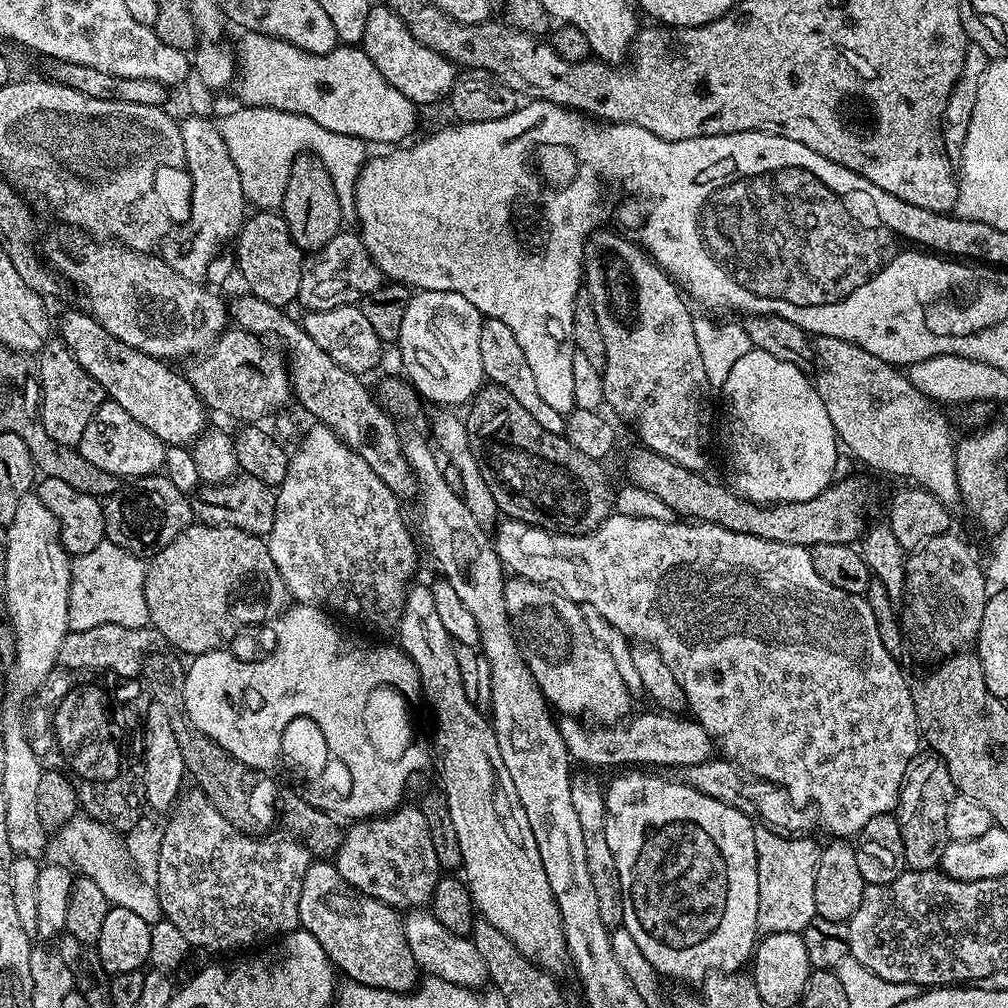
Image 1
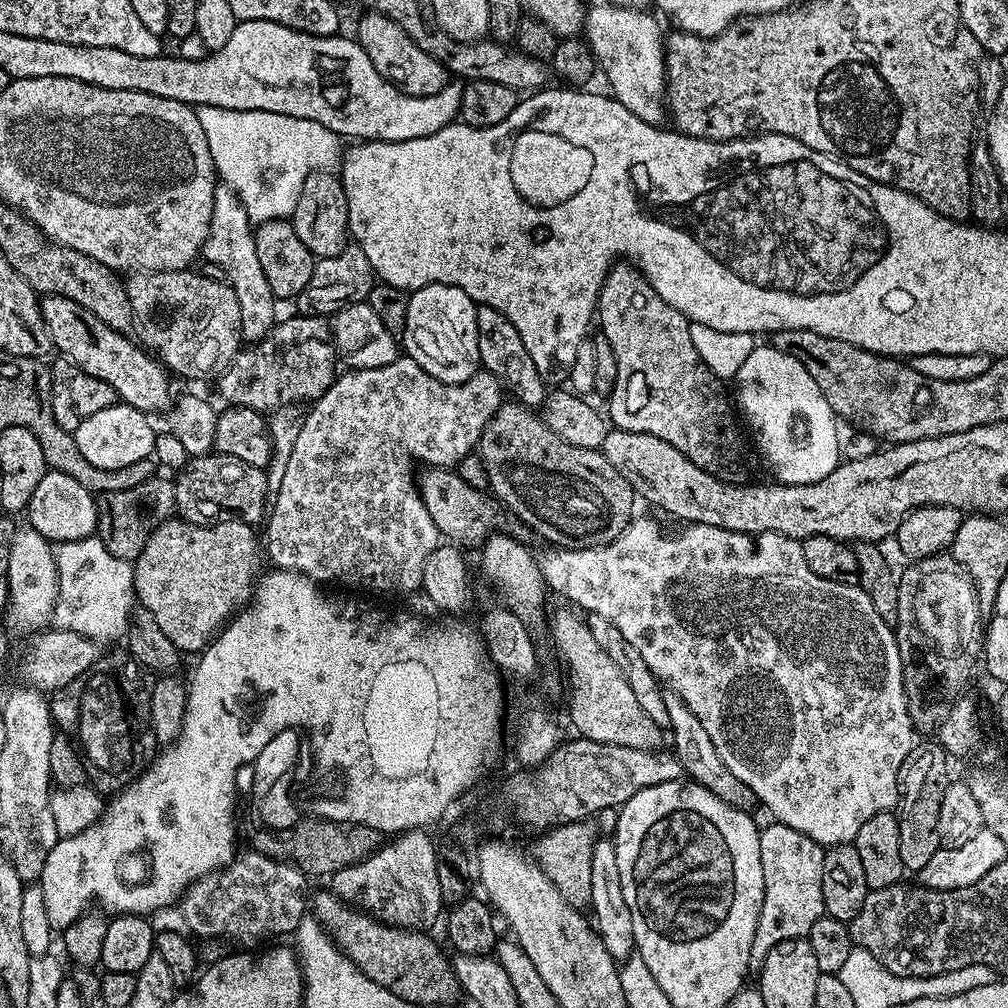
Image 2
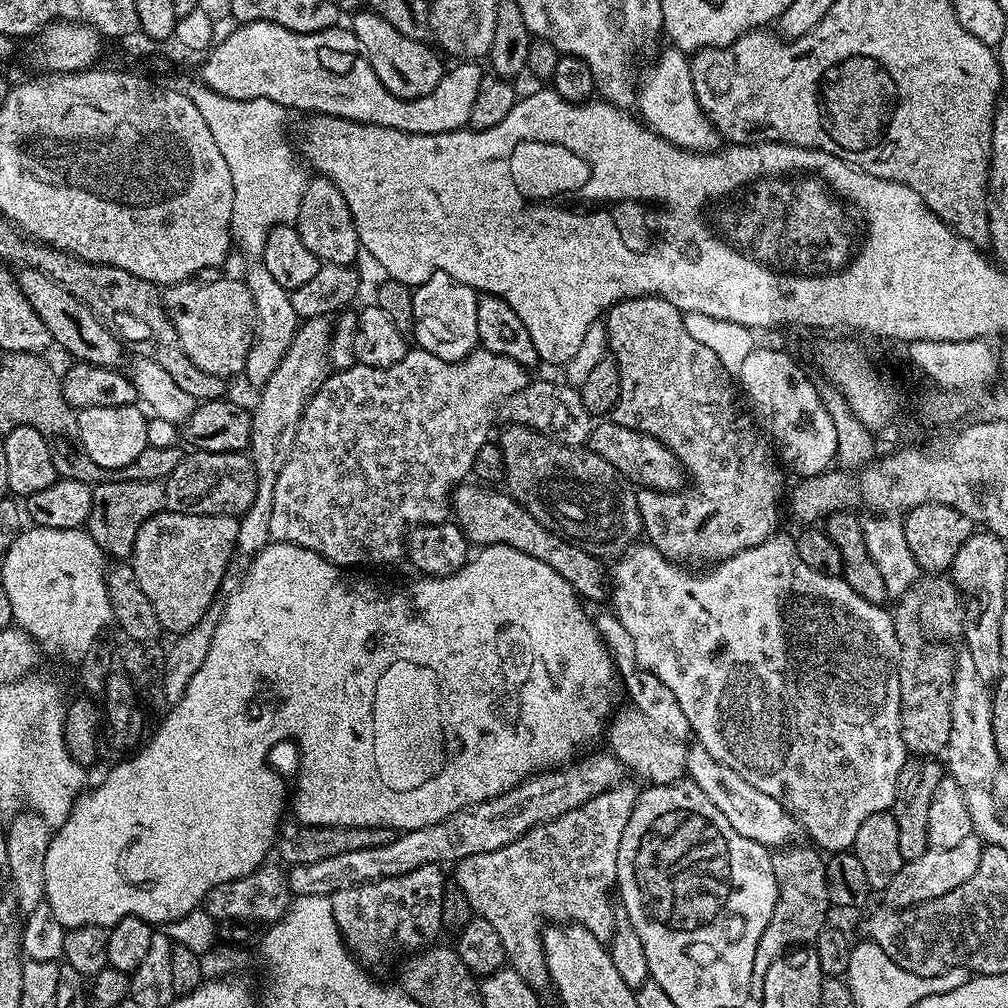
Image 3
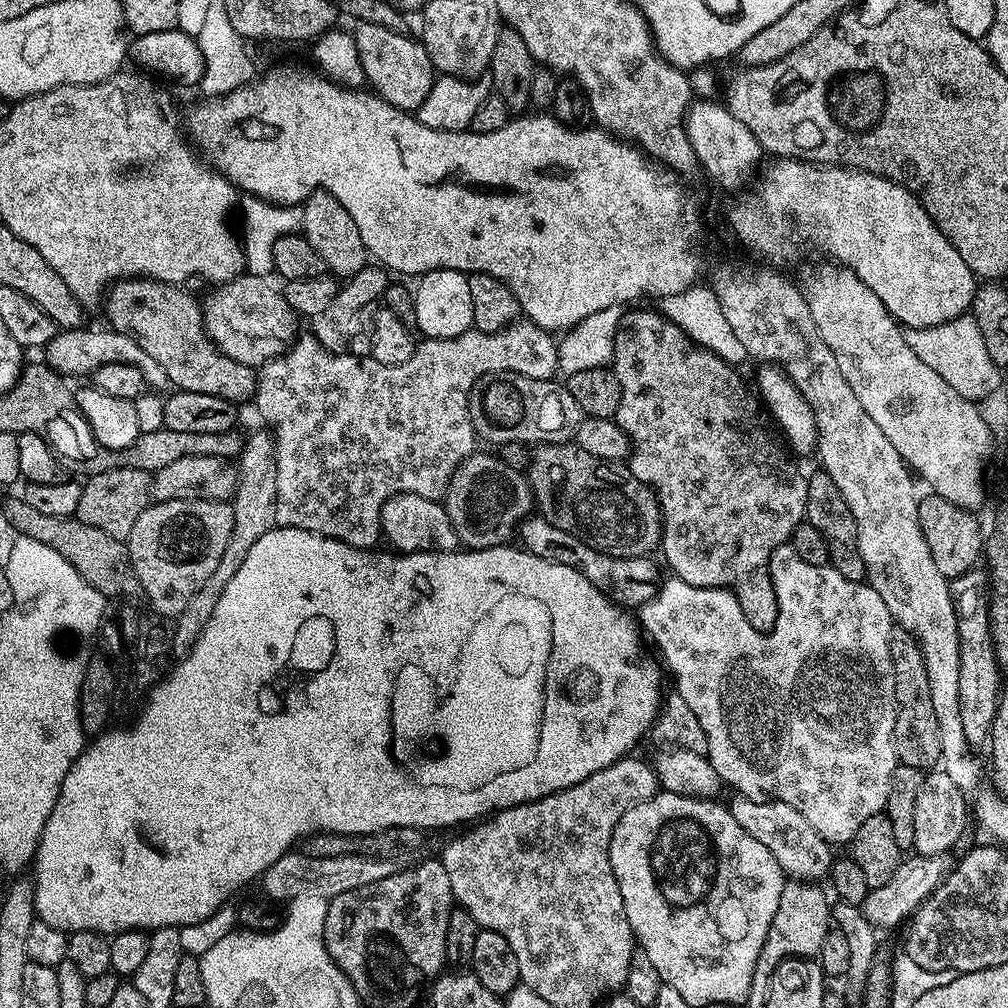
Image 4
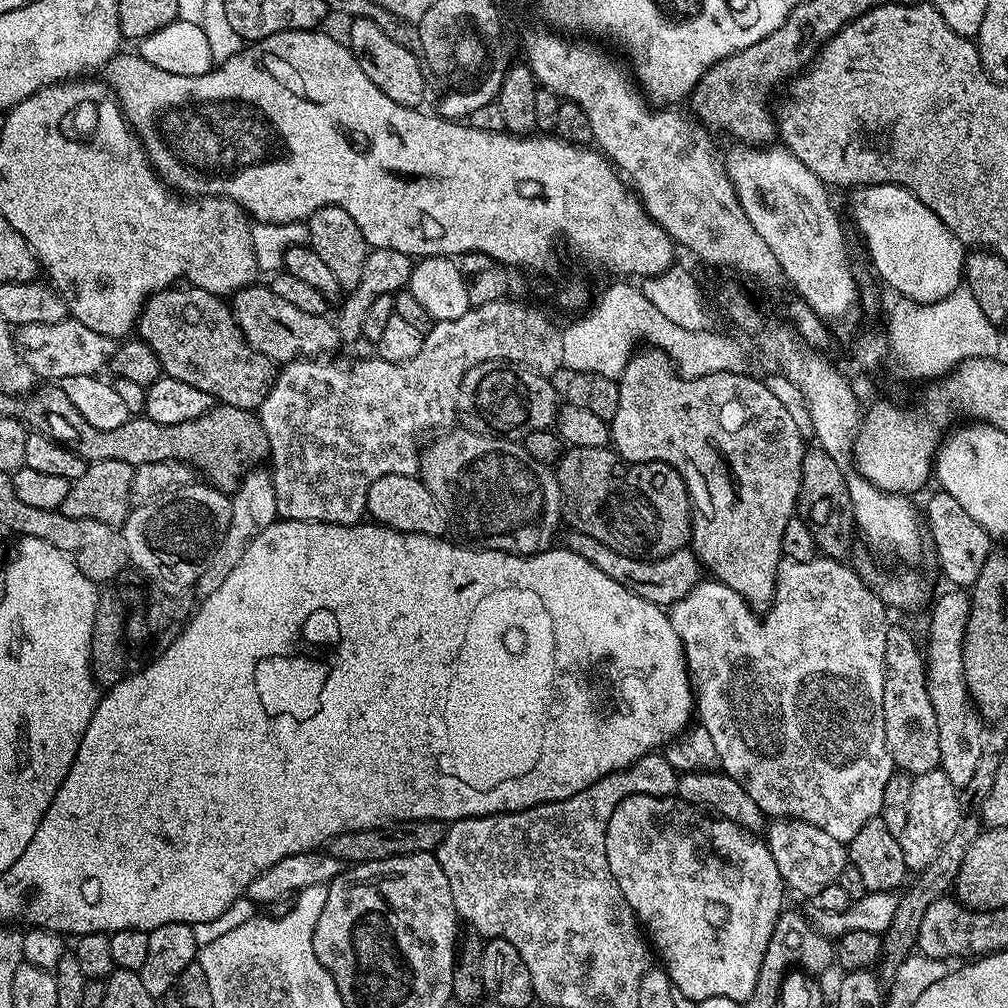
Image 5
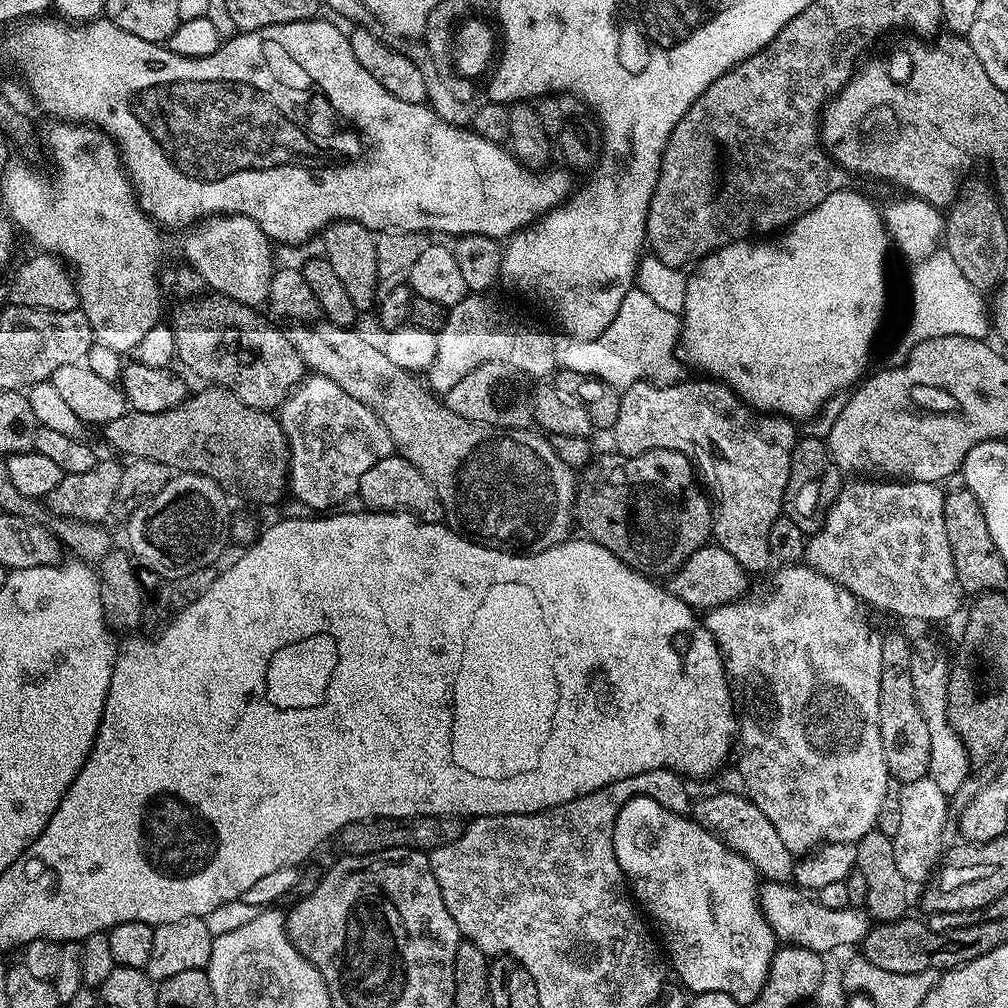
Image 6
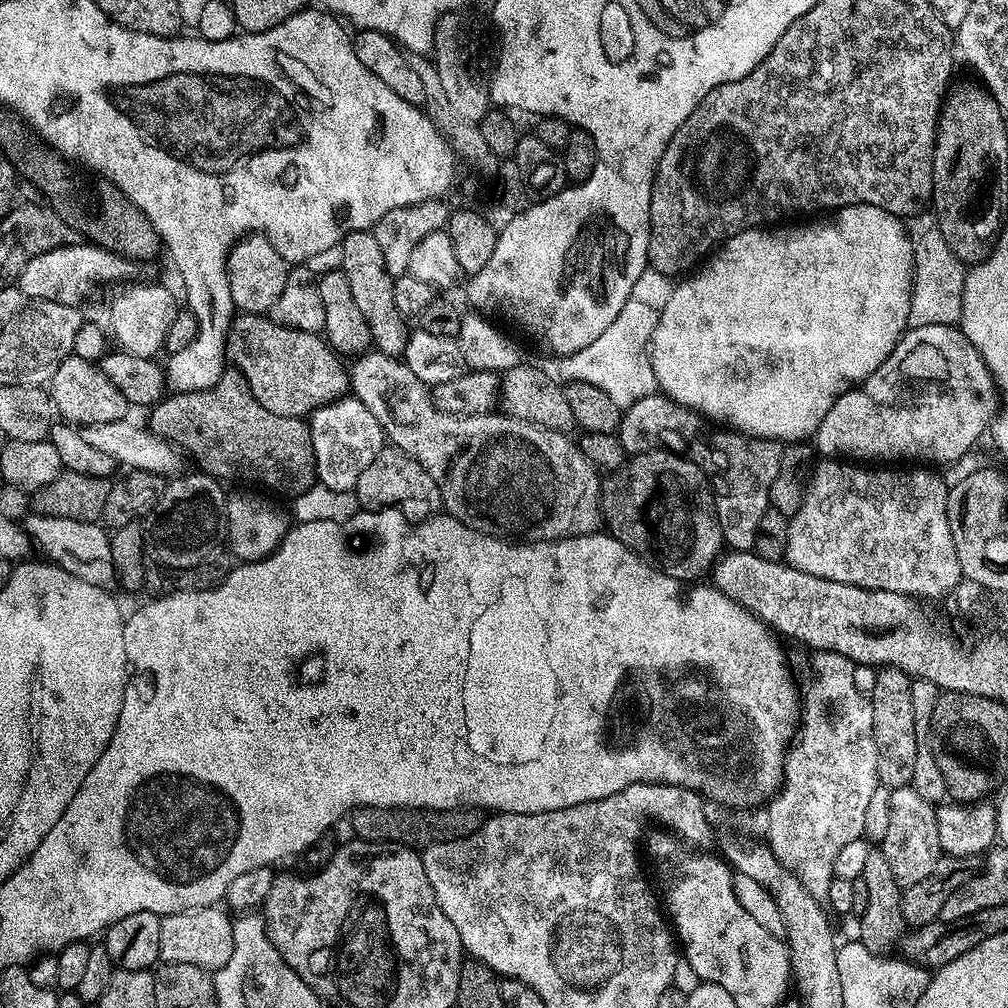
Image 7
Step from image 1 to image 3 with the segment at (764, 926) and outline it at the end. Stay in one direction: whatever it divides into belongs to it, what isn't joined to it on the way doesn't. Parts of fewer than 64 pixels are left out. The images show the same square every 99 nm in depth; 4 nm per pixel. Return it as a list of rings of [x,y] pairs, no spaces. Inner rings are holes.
[[[787,846],[772,852],[774,878],[778,882],[778,902],[774,902],[774,914],[770,914],[770,922],[766,922],[762,938],[758,938],[758,950],[754,950],[754,970],[750,974],[748,995],[756,1002],[762,999],[766,970],[770,970],[771,964],[790,948],[811,945],[826,927],[827,920],[824,919],[828,916],[830,901],[825,857],[815,847],[798,847]]]

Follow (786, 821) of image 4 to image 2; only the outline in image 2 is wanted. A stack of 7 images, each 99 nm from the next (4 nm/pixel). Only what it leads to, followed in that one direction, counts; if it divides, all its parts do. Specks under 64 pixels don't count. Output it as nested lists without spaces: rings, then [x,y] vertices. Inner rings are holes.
[[[673,692],[663,693],[664,706],[667,712],[667,725],[670,728],[670,742],[672,740],[672,753],[682,764],[684,772],[689,776],[693,783],[702,785],[703,788],[710,790],[712,794],[722,798],[727,804],[734,805],[736,808],[747,809],[749,802],[752,802],[752,791],[744,782],[738,781],[734,774],[730,773],[724,763],[718,758],[714,744],[710,740],[709,734],[703,729],[702,722],[698,721],[694,712],[690,710],[682,698],[678,698]]]

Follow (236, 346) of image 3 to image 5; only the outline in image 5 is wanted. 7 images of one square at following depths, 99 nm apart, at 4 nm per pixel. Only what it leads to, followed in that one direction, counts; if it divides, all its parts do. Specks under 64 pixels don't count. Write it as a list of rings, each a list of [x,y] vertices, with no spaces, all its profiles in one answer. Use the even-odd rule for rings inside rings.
[[[260,282],[241,288],[231,297],[230,307],[236,325],[242,330],[248,345],[258,350],[273,362],[291,362],[297,358],[320,358],[332,354],[336,347],[341,347],[340,333],[328,316],[305,314],[292,303],[285,302],[274,294],[271,286],[260,285]]]

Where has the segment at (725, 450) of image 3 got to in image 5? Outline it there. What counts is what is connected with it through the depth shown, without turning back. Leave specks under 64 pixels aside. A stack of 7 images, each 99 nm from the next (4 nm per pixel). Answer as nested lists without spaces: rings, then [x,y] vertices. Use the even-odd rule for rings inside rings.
[[[644,346],[644,347],[641,347],[641,348],[640,348],[640,349],[639,349],[639,350],[636,350],[636,351],[634,351],[634,352],[633,352],[633,354],[632,354],[632,356],[631,356],[631,357],[630,357],[630,358],[629,358],[629,362],[628,362],[628,365],[626,365],[626,367],[625,367],[625,370],[624,370],[624,372],[623,372],[623,373],[621,373],[621,375],[620,375],[620,376],[619,376],[619,379],[618,379],[618,383],[619,383],[619,385],[620,385],[620,389],[619,389],[619,390],[618,390],[618,414],[614,414],[614,418],[613,418],[613,419],[612,419],[612,421],[611,421],[611,422],[610,422],[610,444],[611,444],[611,447],[612,447],[612,448],[613,448],[613,449],[614,449],[614,450],[615,450],[615,451],[616,451],[616,452],[617,452],[617,453],[618,453],[618,454],[619,454],[619,456],[621,456],[621,457],[622,457],[622,459],[623,459],[623,460],[629,460],[629,462],[631,462],[631,463],[632,463],[632,464],[645,464],[645,463],[646,463],[646,462],[662,462],[662,463],[663,463],[663,464],[668,464],[668,465],[669,465],[669,466],[671,466],[671,468],[676,468],[676,469],[678,469],[678,470],[679,470],[679,471],[680,471],[680,477],[682,477],[682,479],[684,479],[684,482],[685,482],[685,484],[686,484],[686,488],[687,488],[687,494],[688,494],[688,496],[689,496],[689,497],[690,497],[690,498],[691,498],[691,500],[692,500],[692,506],[693,506],[693,509],[694,509],[694,512],[695,512],[695,516],[694,516],[694,517],[693,517],[693,519],[692,519],[692,539],[691,539],[691,541],[690,541],[690,548],[691,548],[691,550],[692,550],[692,551],[693,551],[693,552],[694,552],[694,553],[695,553],[695,555],[696,555],[696,556],[697,556],[697,560],[699,560],[699,561],[700,561],[700,563],[701,563],[701,565],[704,565],[704,566],[705,566],[705,569],[706,569],[706,570],[707,570],[707,571],[708,571],[708,569],[709,569],[709,570],[710,570],[710,571],[711,571],[711,572],[712,572],[712,573],[713,573],[713,574],[714,574],[714,575],[715,575],[715,576],[713,576],[713,577],[714,577],[714,578],[715,578],[715,579],[716,579],[716,580],[717,580],[717,581],[718,581],[718,582],[719,582],[719,583],[722,583],[722,584],[724,584],[724,585],[728,585],[728,586],[730,586],[730,588],[731,588],[731,589],[732,589],[732,590],[734,590],[734,591],[735,591],[735,592],[736,592],[736,593],[738,593],[738,594],[739,594],[739,595],[740,595],[740,596],[741,596],[741,597],[743,597],[743,598],[744,598],[744,600],[745,600],[745,601],[747,601],[747,603],[748,603],[748,605],[749,605],[749,607],[750,607],[750,608],[752,608],[752,610],[753,610],[753,611],[754,611],[754,612],[756,612],[756,613],[758,613],[758,614],[762,614],[762,613],[765,613],[765,612],[766,612],[766,611],[767,611],[767,610],[768,610],[768,609],[769,609],[769,608],[771,608],[771,603],[772,603],[772,601],[773,601],[773,599],[774,599],[774,597],[775,597],[775,593],[776,593],[776,578],[777,578],[777,570],[778,570],[778,569],[779,569],[779,568],[780,568],[780,561],[782,561],[782,559],[783,559],[783,558],[784,558],[784,555],[783,555],[783,552],[782,552],[782,550],[781,550],[781,542],[782,542],[782,535],[783,535],[783,531],[784,531],[784,530],[786,530],[786,525],[787,525],[787,523],[788,523],[788,522],[790,522],[790,521],[791,521],[791,520],[792,520],[792,519],[795,519],[795,516],[796,516],[796,513],[797,513],[797,510],[798,510],[798,509],[797,509],[797,506],[796,506],[796,504],[797,504],[797,496],[798,496],[798,494],[799,494],[799,493],[800,493],[800,488],[801,488],[801,470],[802,470],[802,458],[803,458],[803,457],[804,457],[804,453],[805,453],[805,451],[806,451],[806,440],[805,440],[805,437],[803,437],[803,436],[802,436],[802,434],[801,434],[801,431],[800,431],[800,430],[798,430],[798,426],[797,426],[797,425],[795,425],[795,421],[794,421],[794,418],[793,418],[793,417],[791,417],[791,415],[790,415],[790,410],[787,410],[787,409],[786,409],[786,407],[787,407],[787,405],[786,405],[786,404],[783,404],[783,403],[782,403],[782,402],[781,402],[781,401],[779,401],[779,399],[778,399],[778,396],[777,396],[777,395],[776,395],[776,394],[774,394],[774,393],[773,393],[773,392],[772,392],[772,391],[770,391],[770,390],[769,390],[769,388],[768,388],[768,386],[767,386],[767,383],[766,383],[766,382],[765,382],[765,381],[763,381],[763,380],[758,380],[758,379],[754,379],[754,378],[750,378],[750,377],[749,377],[749,376],[748,376],[748,375],[742,375],[742,374],[732,374],[732,373],[728,373],[728,372],[722,372],[722,373],[716,373],[716,374],[707,374],[707,376],[706,376],[706,377],[700,377],[700,378],[694,378],[694,379],[693,379],[693,380],[687,380],[687,379],[686,379],[686,378],[685,378],[685,377],[682,377],[682,376],[680,376],[680,373],[678,373],[678,372],[677,372],[677,368],[676,368],[676,367],[675,367],[675,365],[674,365],[674,364],[673,364],[673,362],[672,362],[672,360],[671,360],[671,359],[670,359],[670,358],[669,358],[669,356],[668,356],[668,355],[667,355],[667,353],[665,353],[665,352],[662,352],[662,351],[660,351],[660,350],[659,350],[659,349],[657,349],[657,348],[656,348],[656,347],[649,347],[649,346]],[[710,428],[713,428],[713,429],[716,429],[716,430],[717,430],[717,431],[721,431],[721,430],[722,430],[722,429],[724,429],[724,428],[728,428],[728,432],[740,432],[740,436],[744,436],[744,434],[748,434],[748,436],[744,436],[744,440],[740,440],[740,438],[738,438],[738,436],[728,436],[728,438],[730,438],[730,440],[726,440],[726,442],[718,442],[718,444],[722,444],[722,446],[730,446],[730,448],[728,448],[728,454],[730,454],[730,456],[736,456],[736,458],[734,458],[734,460],[732,460],[732,462],[736,462],[736,466],[734,466],[734,470],[736,470],[736,472],[740,472],[740,475],[739,475],[739,477],[738,477],[738,479],[739,479],[739,482],[740,482],[740,494],[739,494],[739,505],[738,505],[738,506],[737,506],[737,505],[736,505],[736,504],[728,504],[728,500],[732,500],[732,498],[731,498],[731,496],[732,496],[732,492],[716,492],[716,490],[728,490],[728,488],[730,488],[730,486],[722,486],[722,488],[719,488],[719,486],[718,486],[718,485],[717,485],[717,484],[714,484],[714,492],[712,492],[712,484],[710,484],[710,482],[712,482],[712,479],[711,479],[711,478],[710,478],[710,477],[711,477],[711,476],[714,476],[714,472],[716,472],[716,470],[718,470],[718,468],[712,468],[712,460],[708,460],[708,450],[706,450],[706,448],[704,448],[704,440],[690,440],[690,438],[708,438],[708,436],[706,436],[706,432],[708,432],[708,431],[709,431],[709,430],[710,430]],[[690,452],[694,452],[694,454],[700,454],[700,460],[696,460],[696,462],[690,462],[690,460],[688,460],[688,454],[690,454]]]

